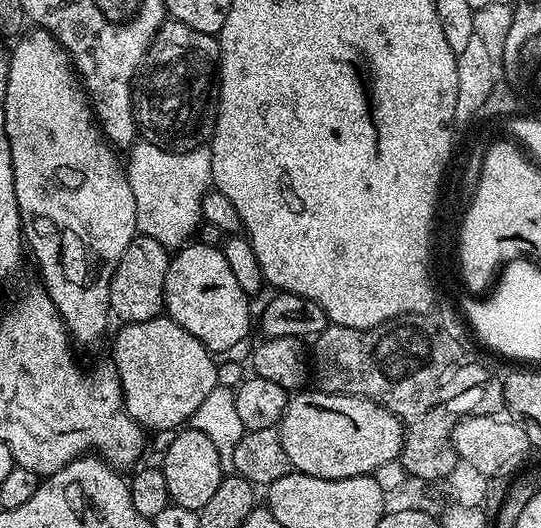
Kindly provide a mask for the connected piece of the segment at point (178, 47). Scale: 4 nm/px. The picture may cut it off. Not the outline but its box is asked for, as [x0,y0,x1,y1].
[131,18,218,152]

